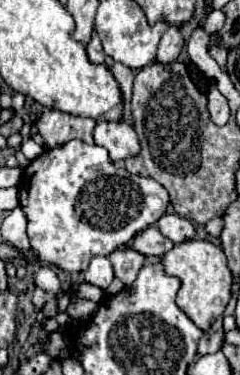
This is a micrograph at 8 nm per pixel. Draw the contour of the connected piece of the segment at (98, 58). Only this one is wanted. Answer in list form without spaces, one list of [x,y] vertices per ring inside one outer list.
[[[96,31],[92,33],[92,39],[90,43],[86,45],[86,51],[88,51],[88,57],[92,63],[104,63],[104,51],[102,51],[102,43],[100,43],[100,37],[96,35]]]

